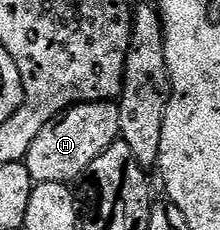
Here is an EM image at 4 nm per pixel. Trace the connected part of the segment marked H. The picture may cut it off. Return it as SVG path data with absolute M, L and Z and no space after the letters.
M95 99L90 103L75 103L66 107L57 118L53 119L39 133L31 147L27 149L23 160L34 184L63 183L72 184L72 179L80 180L89 170L91 161L99 153L118 142L119 109L117 103L108 99Z

